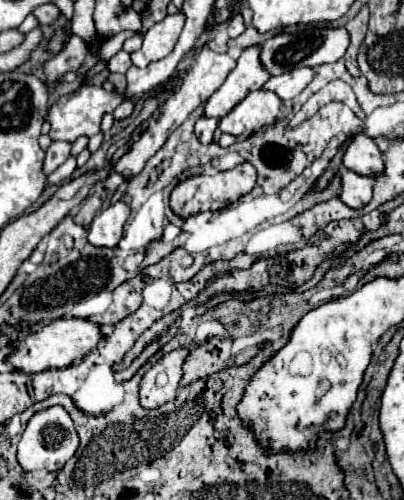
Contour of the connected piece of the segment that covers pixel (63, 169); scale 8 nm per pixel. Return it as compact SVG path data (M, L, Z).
M70 155L54 173L48 175L48 183L62 183L64 179L68 179L74 173L74 169L76 169L76 157Z

